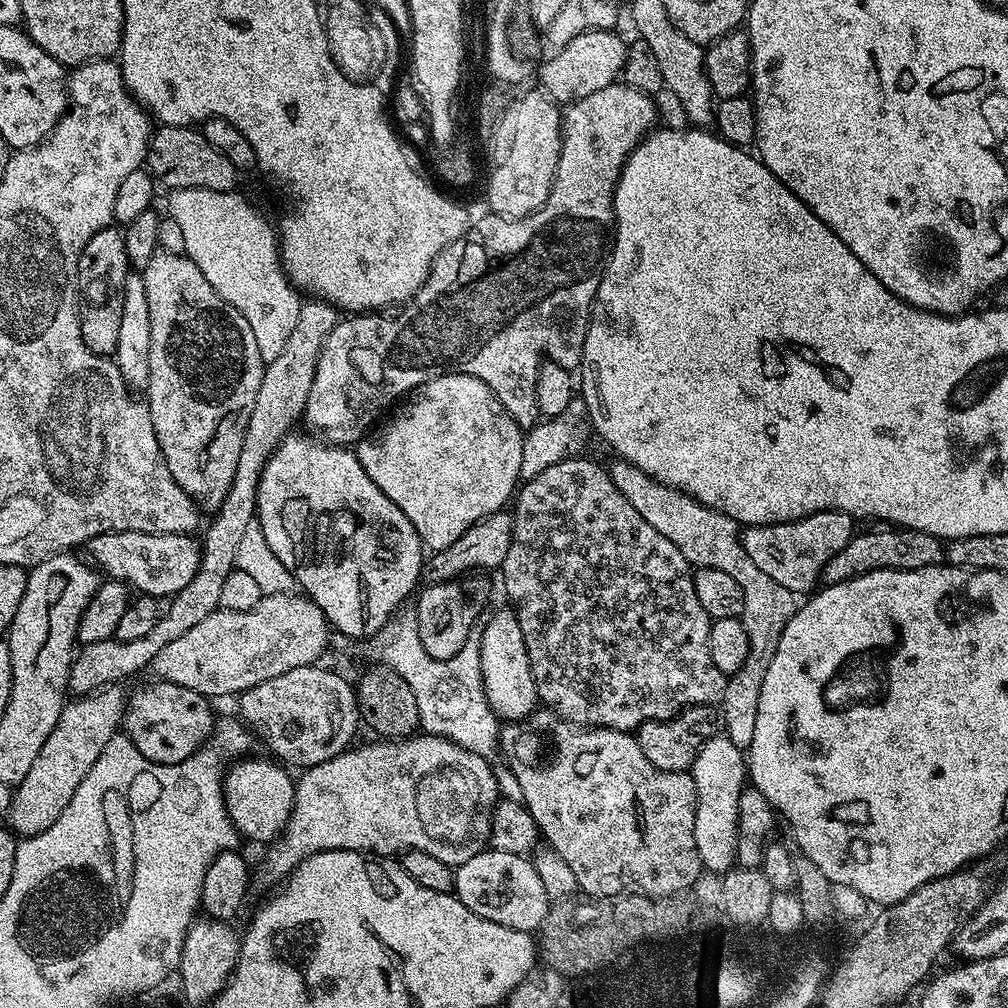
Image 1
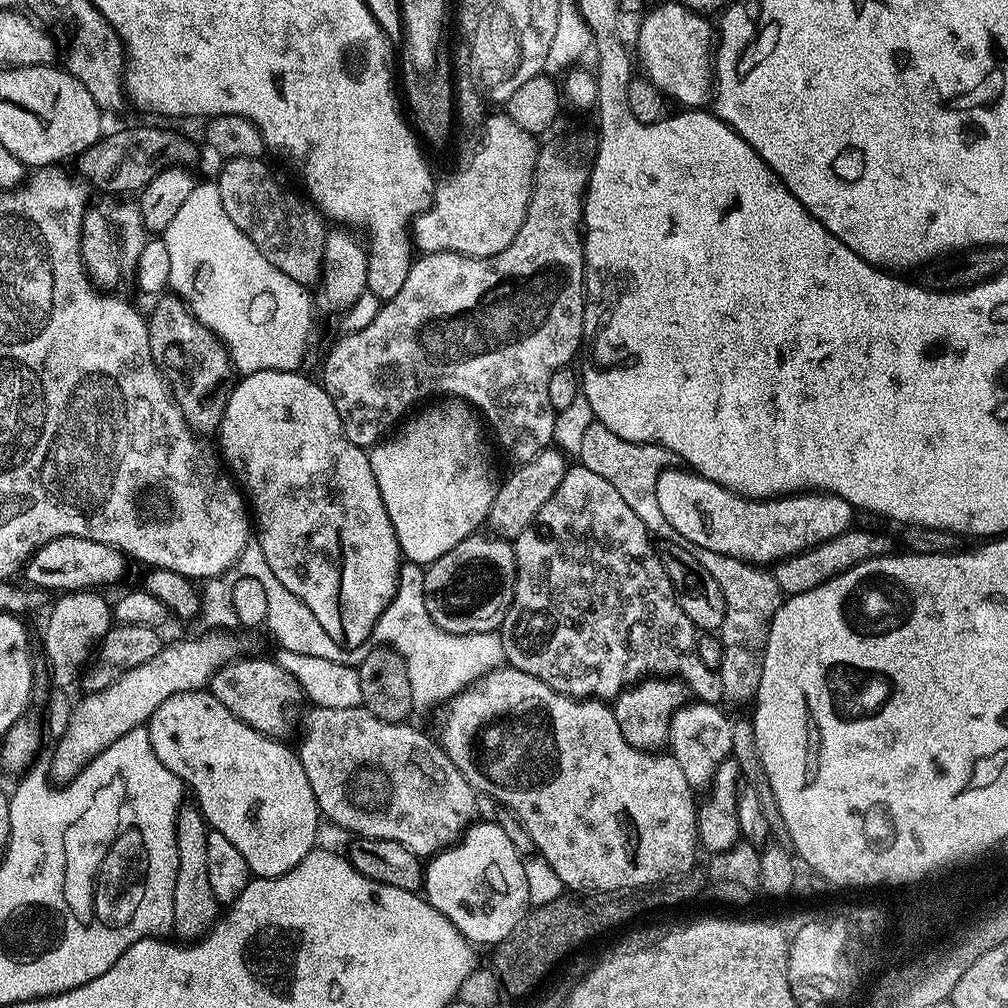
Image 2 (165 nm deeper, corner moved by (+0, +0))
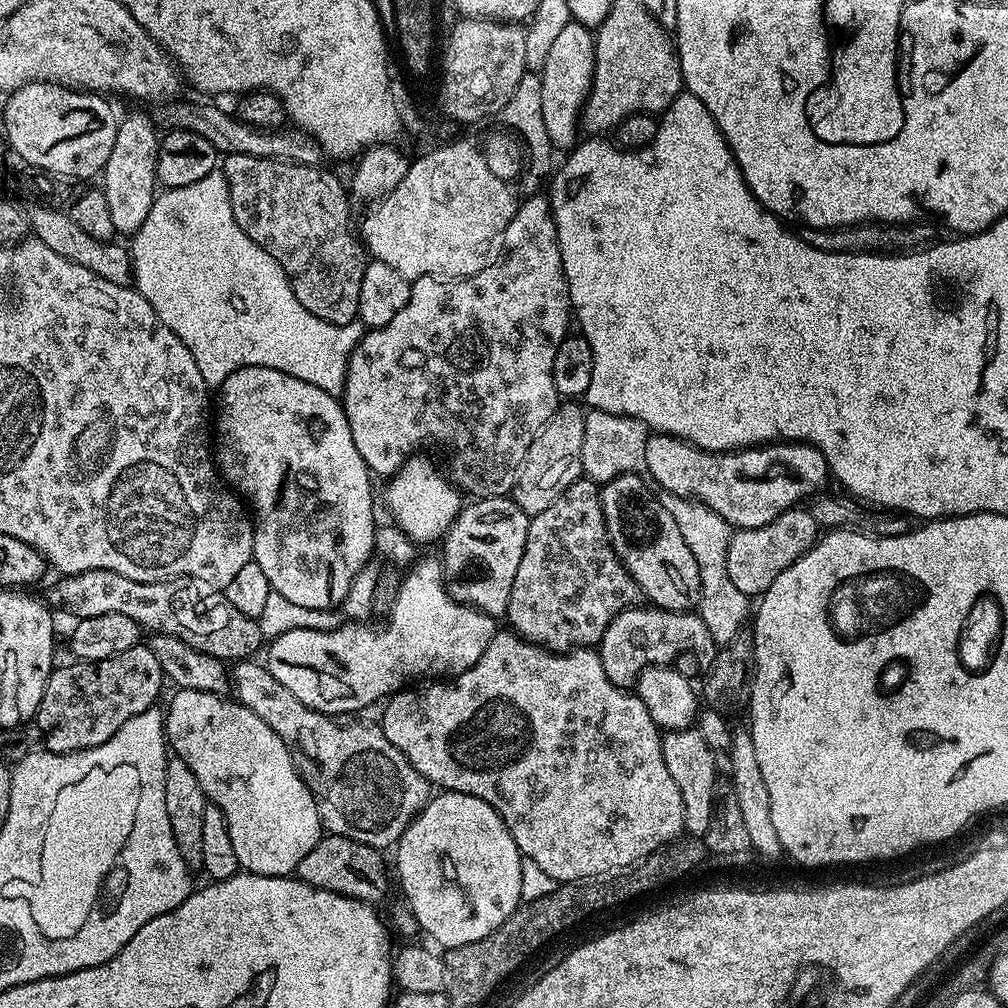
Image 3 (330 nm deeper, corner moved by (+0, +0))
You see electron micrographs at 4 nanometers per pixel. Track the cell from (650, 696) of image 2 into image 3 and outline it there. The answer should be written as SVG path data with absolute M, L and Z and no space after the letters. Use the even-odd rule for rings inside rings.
M633 606L625 612L619 612L602 634L598 645L602 670L606 670L606 678L614 682L614 686L631 689L640 677L640 672L649 664L671 665L678 654L700 648L717 647L710 630L706 630L706 622L695 611L668 612L664 608Z

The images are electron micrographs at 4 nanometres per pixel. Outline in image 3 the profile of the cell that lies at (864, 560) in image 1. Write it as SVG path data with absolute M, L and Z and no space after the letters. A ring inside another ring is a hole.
M800 506L782 513L778 518L774 518L774 522L766 522L766 526L761 528L741 528L733 531L727 541L724 554L726 574L730 578L730 582L734 582L734 586L738 586L738 590L742 590L742 594L746 594L750 598L759 597L772 585L774 578L778 578L778 574L782 574L782 570L789 568L794 561L802 558L816 545L821 532L820 525L814 522L812 515Z

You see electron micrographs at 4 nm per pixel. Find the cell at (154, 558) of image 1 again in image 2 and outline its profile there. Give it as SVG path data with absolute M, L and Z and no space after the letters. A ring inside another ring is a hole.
M63 536L46 542L22 568L22 576L33 588L43 588L52 594L96 590L102 584L116 584L124 576L126 557L119 548L111 548L90 538Z

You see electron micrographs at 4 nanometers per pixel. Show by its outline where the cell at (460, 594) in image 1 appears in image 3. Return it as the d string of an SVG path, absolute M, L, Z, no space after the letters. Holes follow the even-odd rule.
M485 496L468 503L442 537L444 582L459 604L500 618L508 611L510 586L514 586L514 574L522 562L530 517L508 496Z

